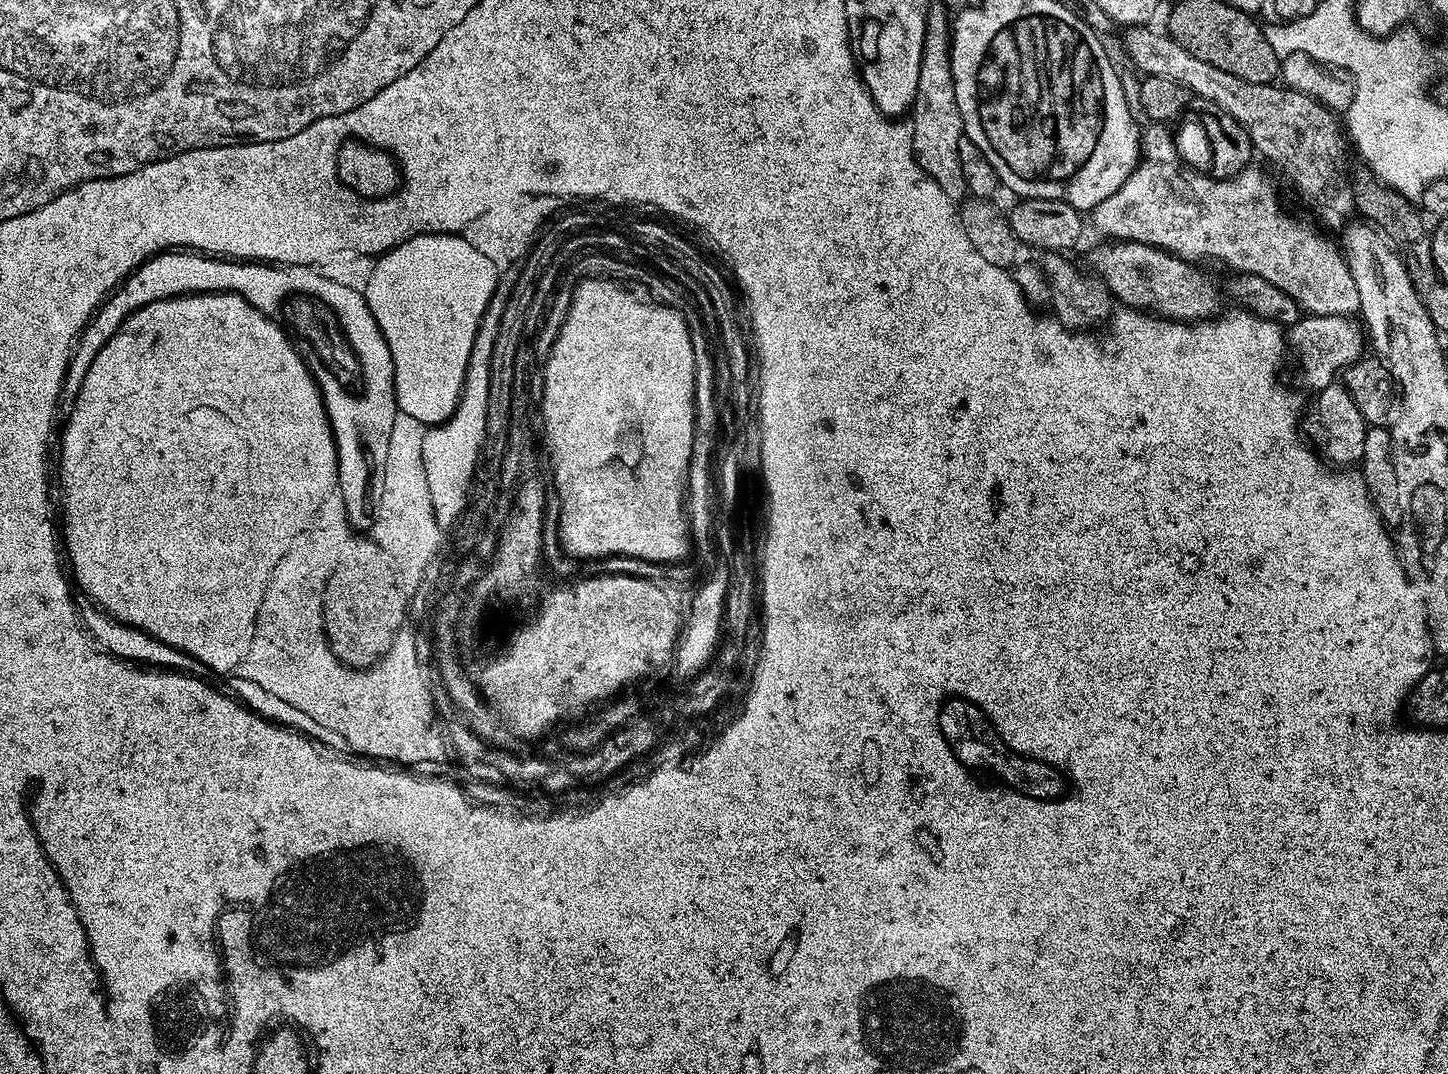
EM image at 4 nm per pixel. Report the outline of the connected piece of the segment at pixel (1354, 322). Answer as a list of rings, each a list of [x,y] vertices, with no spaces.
[[[1305,315],[1286,332],[1286,344],[1300,363],[1300,376],[1313,390],[1330,386],[1343,373],[1361,359],[1366,352],[1366,332],[1359,319],[1352,316]]]

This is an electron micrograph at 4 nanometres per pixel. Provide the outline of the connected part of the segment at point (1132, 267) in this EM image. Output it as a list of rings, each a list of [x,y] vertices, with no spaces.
[[[1108,242],[1105,245],[1089,254],[1091,271],[1123,307],[1177,322],[1208,322],[1221,315],[1225,305],[1219,282],[1210,273],[1187,264],[1190,263],[1187,259],[1149,244]]]

